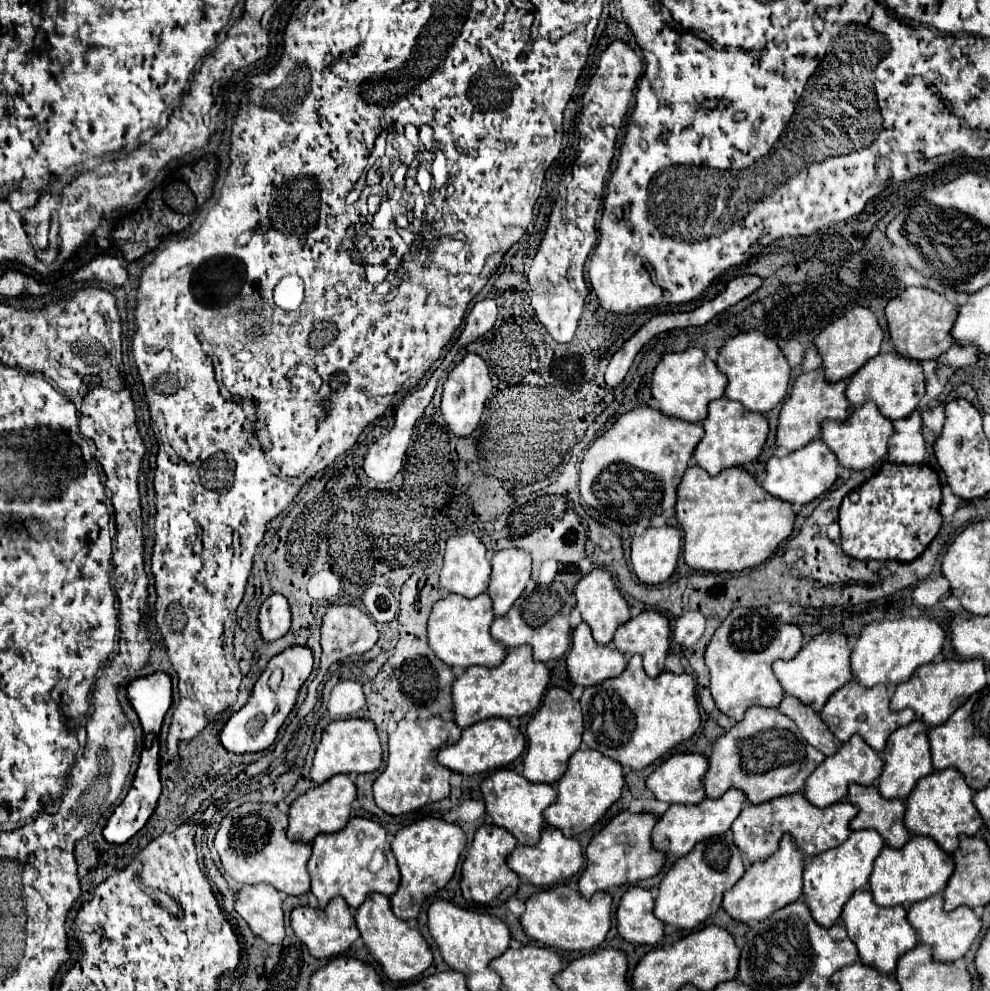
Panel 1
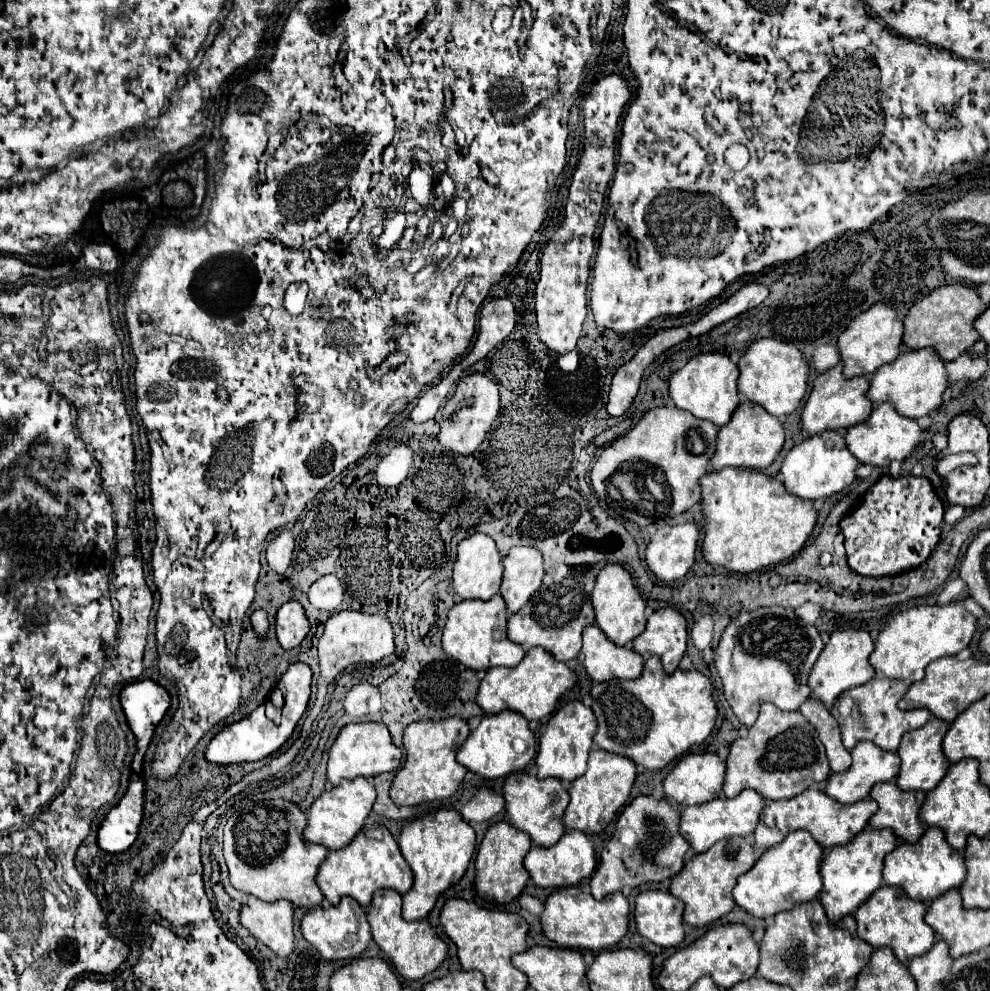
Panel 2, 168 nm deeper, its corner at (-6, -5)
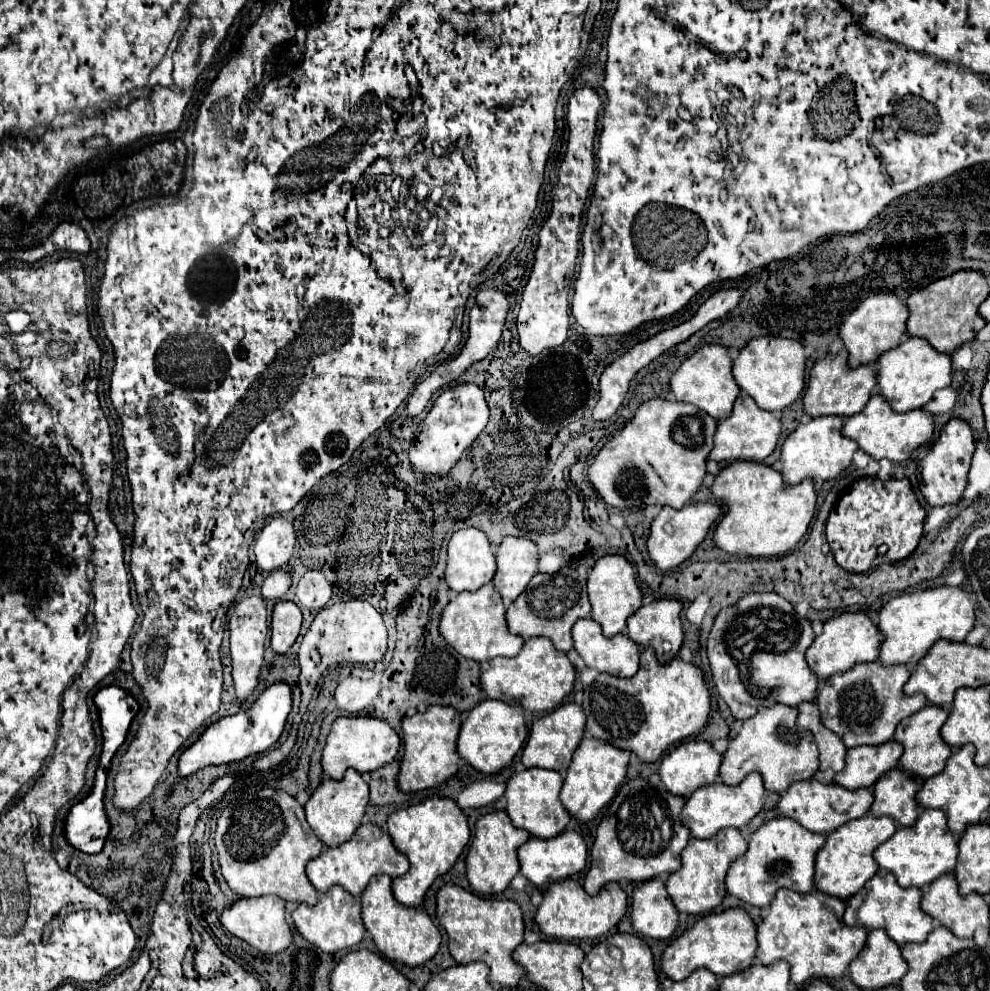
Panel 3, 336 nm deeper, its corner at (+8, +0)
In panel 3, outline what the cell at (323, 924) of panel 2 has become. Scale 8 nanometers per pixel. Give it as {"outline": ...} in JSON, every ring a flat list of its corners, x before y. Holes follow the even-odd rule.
{"outline":[[334,886,324,896,320,896,316,906,298,904,298,908,292,912,292,920,294,920,296,930,310,944,314,944,326,952,338,952,342,948,350,948,354,944,358,944,364,936,364,924,360,918,360,900,350,896,340,886],[342,894,344,894,344,898,342,898],[334,896,338,896,338,900,334,900]]}

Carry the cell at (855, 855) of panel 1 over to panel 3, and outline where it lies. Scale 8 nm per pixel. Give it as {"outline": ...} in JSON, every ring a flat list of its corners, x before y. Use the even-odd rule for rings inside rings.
{"outline":[[862,816,856,820,846,822,842,828,834,830,826,844,816,854,816,872,814,872,814,888,826,890,826,894,834,894,836,898,842,898,844,902,854,896,878,870,872,852,886,842,896,832,896,822,890,818,874,818,874,816]]}

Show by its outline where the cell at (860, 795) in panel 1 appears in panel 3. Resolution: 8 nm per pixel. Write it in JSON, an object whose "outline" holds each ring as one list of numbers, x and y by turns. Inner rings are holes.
{"outline":[[888,770,874,784,874,804,870,806,872,816,890,816,896,824,910,828,918,818,918,806,914,796,922,780,906,774,904,770]]}

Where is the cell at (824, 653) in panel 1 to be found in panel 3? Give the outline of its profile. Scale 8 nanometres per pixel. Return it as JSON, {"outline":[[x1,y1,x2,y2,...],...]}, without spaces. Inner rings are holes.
{"outline":[[844,612,842,616,832,618,824,624,824,632,816,636,810,648,806,650,806,662,818,678,830,678,832,674,842,674,844,670,854,668,856,664,874,662,878,658,880,642,882,642,882,634,866,614]]}

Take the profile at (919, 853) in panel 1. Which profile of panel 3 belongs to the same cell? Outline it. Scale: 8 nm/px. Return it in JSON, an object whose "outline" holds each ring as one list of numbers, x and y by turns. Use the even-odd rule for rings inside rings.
{"outline":[[924,810,922,816,910,828,898,828,892,838,880,844,874,852,874,860,880,870,894,874,902,888,924,888,942,874,952,874,958,858,956,836,946,826,946,816,942,810]]}

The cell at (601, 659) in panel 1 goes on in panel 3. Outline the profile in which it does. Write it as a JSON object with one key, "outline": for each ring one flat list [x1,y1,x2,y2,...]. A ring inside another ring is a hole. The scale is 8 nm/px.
{"outline":[[578,620,572,626,572,640,574,640,574,650,582,656,582,660,586,662,588,668,594,668,598,672,606,672,612,676,634,676,638,672,638,656,640,656,640,648,636,642,632,642,628,636,618,634,614,638,604,638,600,626,592,620]]}

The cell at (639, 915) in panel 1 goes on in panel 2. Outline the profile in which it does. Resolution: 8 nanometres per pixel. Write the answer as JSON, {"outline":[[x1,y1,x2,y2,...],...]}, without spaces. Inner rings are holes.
{"outline":[[642,891,636,897,636,927,642,937,660,945,676,947,684,939,684,903,664,891]]}

